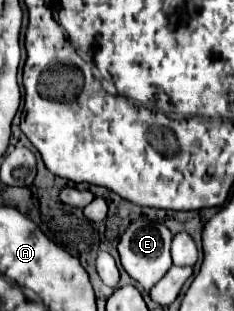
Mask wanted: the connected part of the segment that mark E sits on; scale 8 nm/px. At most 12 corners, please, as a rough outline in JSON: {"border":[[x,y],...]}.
{"border":[[139,219],[119,241],[123,269],[149,291],[171,269],[171,231]]}

